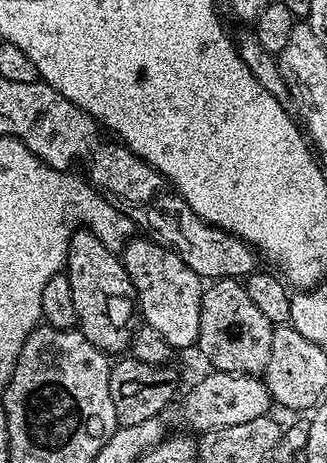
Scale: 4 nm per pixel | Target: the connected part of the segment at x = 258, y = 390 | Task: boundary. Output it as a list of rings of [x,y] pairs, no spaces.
[[[216,370],[208,373],[185,397],[180,397],[176,405],[181,424],[193,434],[223,430],[223,426],[239,426],[243,422],[255,422],[255,418],[268,416],[271,412],[269,391],[264,379],[256,376],[236,376]]]

